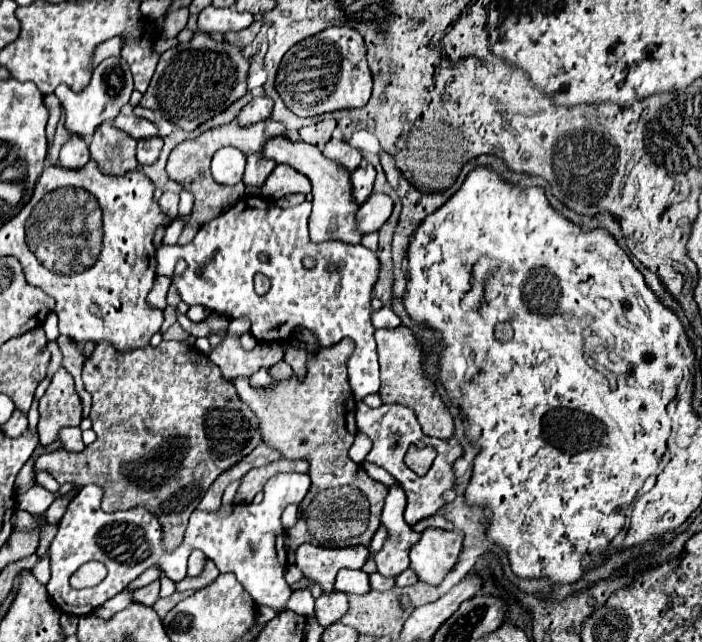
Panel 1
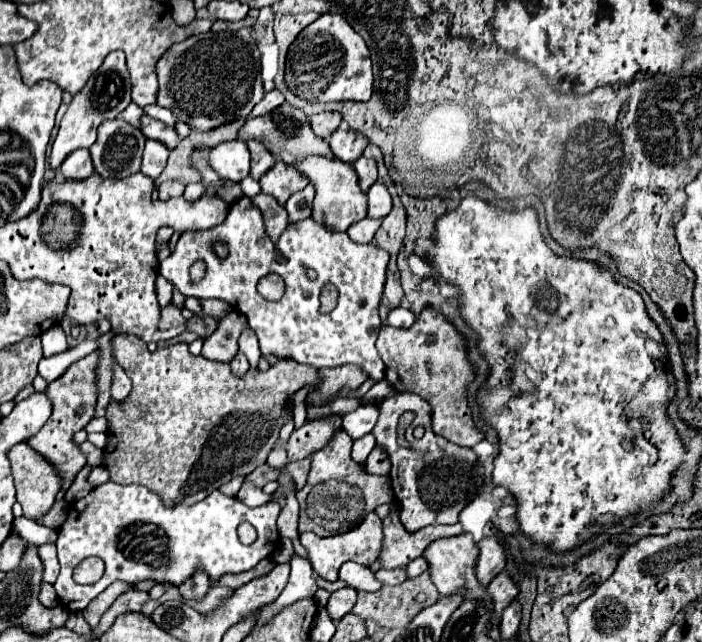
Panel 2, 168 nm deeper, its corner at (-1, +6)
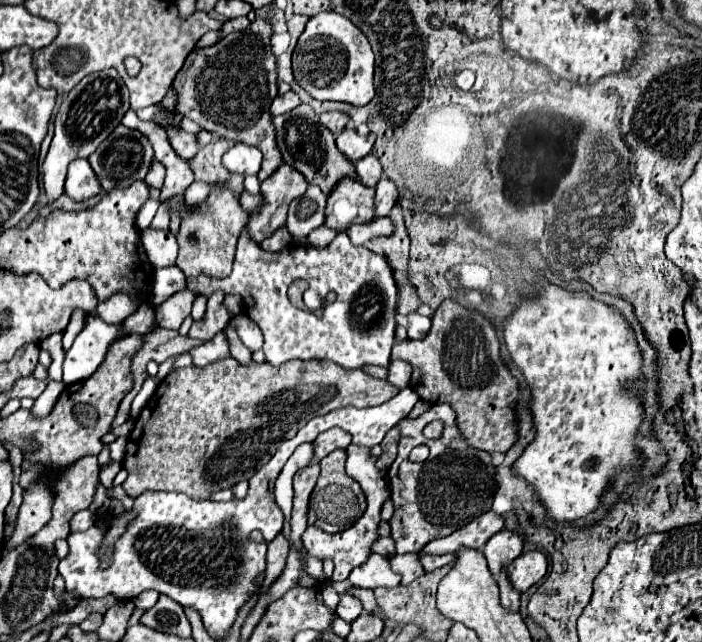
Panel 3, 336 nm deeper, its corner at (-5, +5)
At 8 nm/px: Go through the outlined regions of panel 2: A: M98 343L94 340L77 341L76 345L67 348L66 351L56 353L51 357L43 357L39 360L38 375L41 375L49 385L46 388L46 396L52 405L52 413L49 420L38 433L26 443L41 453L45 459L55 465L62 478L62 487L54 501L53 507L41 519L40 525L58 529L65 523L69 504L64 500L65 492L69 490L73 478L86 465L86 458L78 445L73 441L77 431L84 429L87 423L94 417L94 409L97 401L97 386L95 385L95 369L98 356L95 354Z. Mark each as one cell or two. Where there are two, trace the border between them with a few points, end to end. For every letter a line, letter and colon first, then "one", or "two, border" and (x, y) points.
A: two, border (94, 353), (87, 354), (73, 362), (49, 383)

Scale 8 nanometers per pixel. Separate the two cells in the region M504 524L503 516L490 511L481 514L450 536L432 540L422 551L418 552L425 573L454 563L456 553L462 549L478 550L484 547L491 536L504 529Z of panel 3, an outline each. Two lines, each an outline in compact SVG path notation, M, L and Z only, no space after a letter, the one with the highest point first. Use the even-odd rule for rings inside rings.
M493 511L486 512L450 536L432 540L418 554L420 556L425 554L442 555L458 553L462 549L478 550L478 548L484 547L491 536L504 529L504 524L503 516L499 516Z
M455 552L442 555L425 554L424 556L420 556L421 565L425 573L433 572L433 570L442 568L446 564L454 563L454 560L456 560Z

